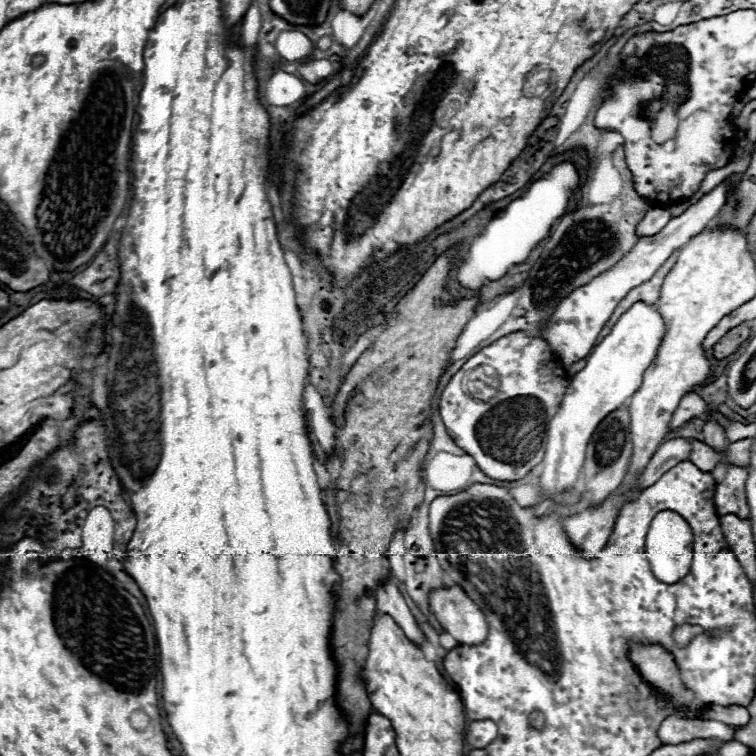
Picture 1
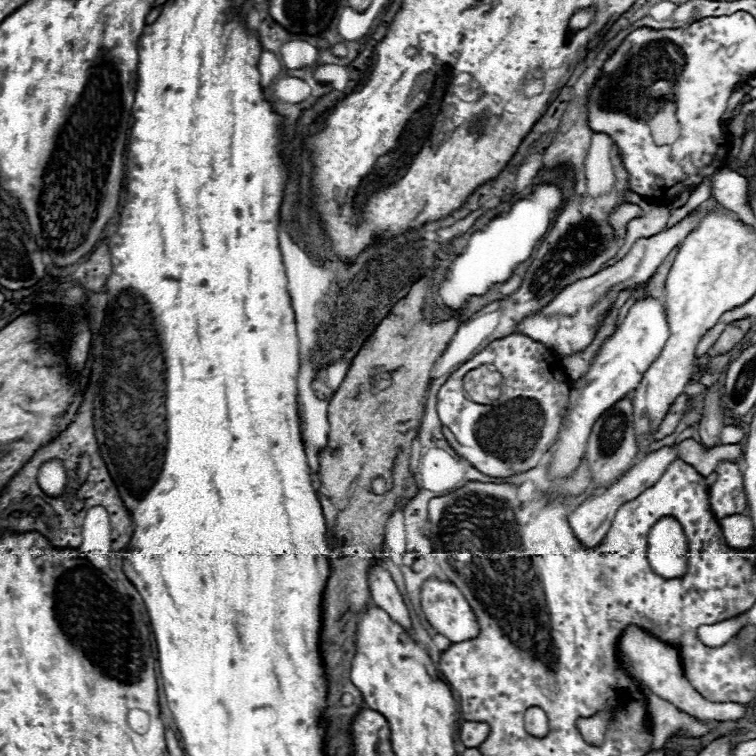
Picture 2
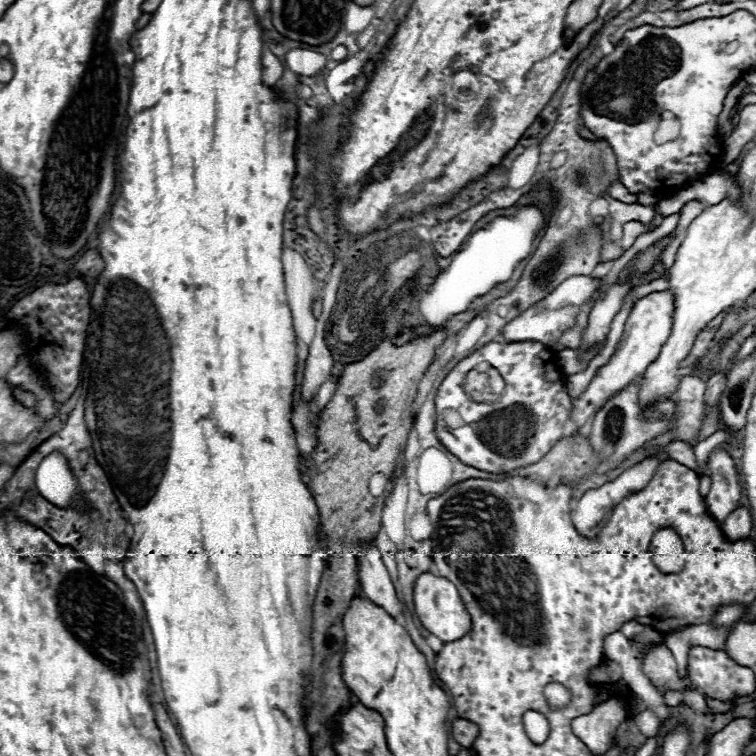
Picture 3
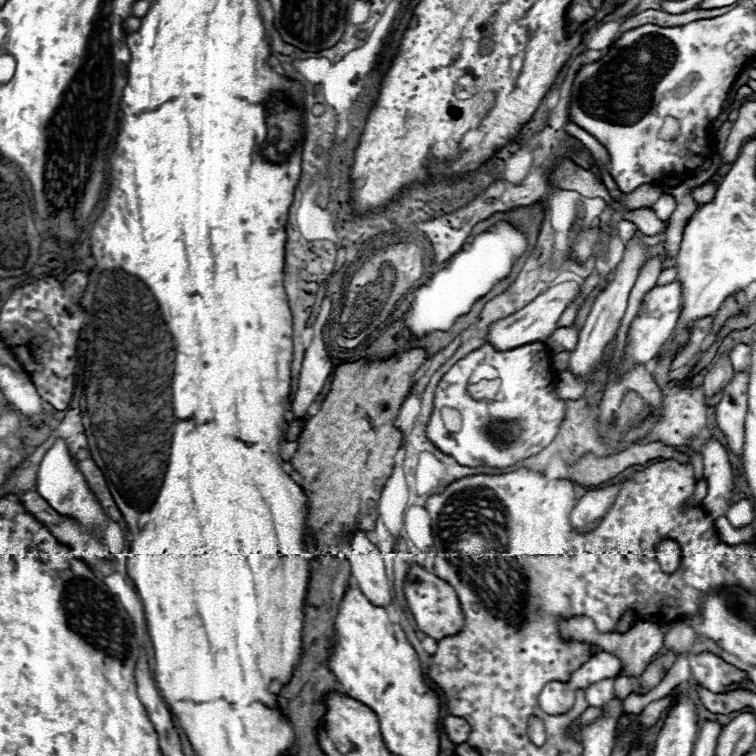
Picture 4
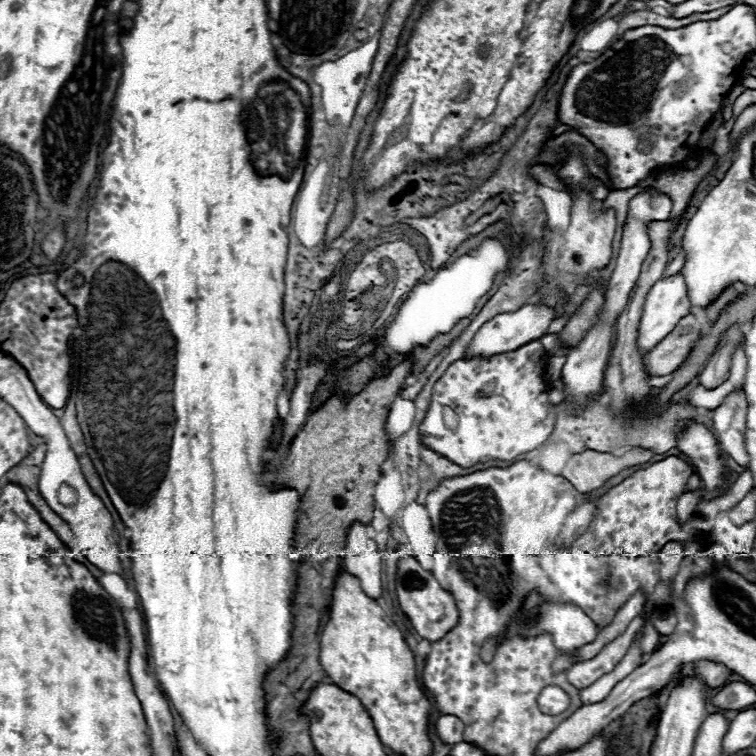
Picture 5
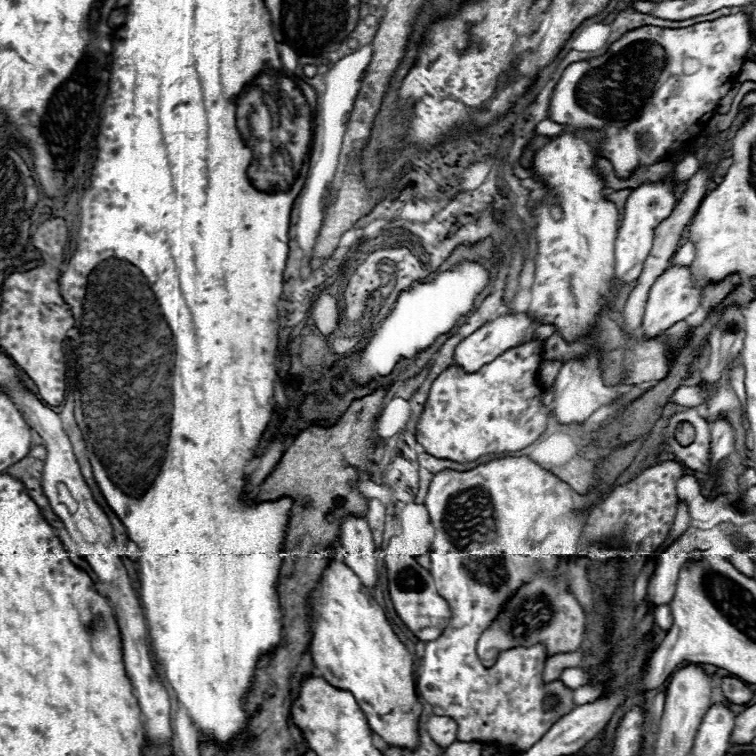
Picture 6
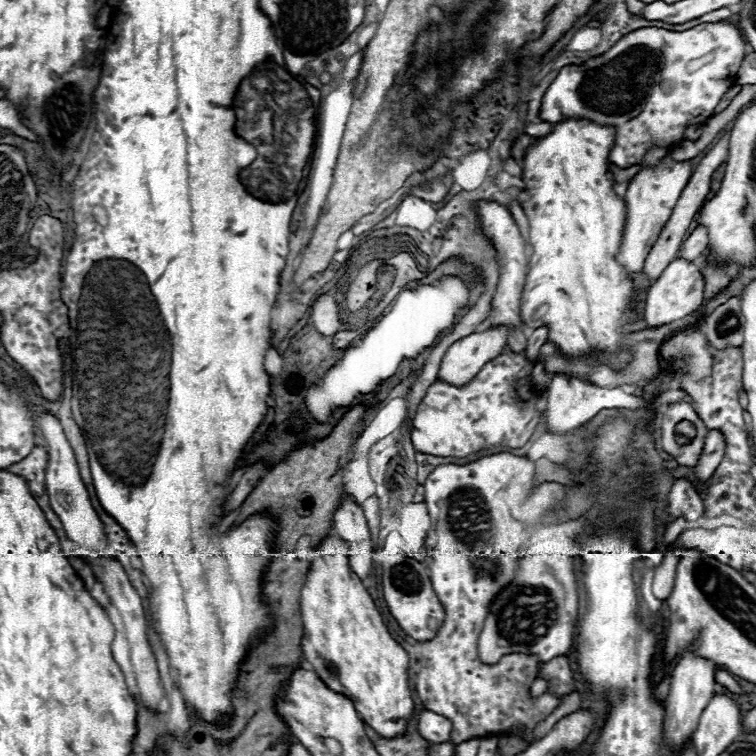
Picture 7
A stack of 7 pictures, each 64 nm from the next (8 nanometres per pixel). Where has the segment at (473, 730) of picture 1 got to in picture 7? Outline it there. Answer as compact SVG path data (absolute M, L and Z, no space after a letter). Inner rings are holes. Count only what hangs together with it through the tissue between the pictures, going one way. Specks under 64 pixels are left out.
M422 710L418 730L428 742L434 742L434 744L436 742L450 742L452 722L440 714L434 714L430 710Z

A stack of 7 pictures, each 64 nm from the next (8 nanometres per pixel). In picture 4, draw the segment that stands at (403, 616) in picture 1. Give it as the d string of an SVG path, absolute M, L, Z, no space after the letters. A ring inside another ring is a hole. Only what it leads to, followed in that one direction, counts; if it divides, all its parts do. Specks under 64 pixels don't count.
M364 532L354 534L348 558L352 566L352 582L360 588L360 592L376 606L390 606L392 594L384 570L384 560L380 552L368 542Z

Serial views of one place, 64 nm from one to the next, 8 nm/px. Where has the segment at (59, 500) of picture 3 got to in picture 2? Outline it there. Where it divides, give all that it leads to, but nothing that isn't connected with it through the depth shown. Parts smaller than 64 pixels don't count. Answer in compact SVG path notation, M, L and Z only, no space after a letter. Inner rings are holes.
M50 460L46 462L40 472L38 472L38 484L40 488L50 494L50 496L58 496L64 486L66 486L66 472L64 466L58 460Z

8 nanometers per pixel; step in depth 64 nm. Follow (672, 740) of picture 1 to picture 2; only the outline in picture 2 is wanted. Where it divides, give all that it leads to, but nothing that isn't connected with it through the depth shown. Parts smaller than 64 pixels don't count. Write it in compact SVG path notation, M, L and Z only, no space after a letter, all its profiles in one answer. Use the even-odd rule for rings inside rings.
M636 680L640 688L646 694L648 710L654 718L654 750L666 746L672 736L688 736L688 738L700 738L710 732L710 726L676 710L670 702L664 702L656 694L652 694L640 680Z

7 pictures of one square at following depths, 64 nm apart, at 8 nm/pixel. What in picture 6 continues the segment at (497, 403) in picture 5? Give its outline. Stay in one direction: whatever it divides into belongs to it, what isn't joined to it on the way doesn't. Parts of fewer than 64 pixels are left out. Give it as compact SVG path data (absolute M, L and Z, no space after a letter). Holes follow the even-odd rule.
M532 340L516 346L492 362L484 364L478 372L464 372L458 366L448 366L430 388L428 402L416 426L416 440L432 456L468 464L488 454L506 454L534 444L546 430L550 410L542 402L542 386L538 384L538 368L542 362L542 344Z

